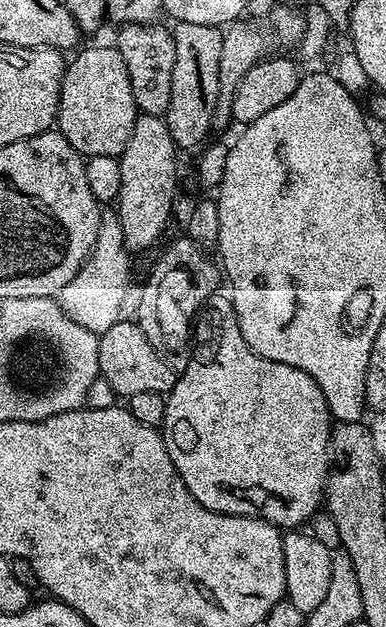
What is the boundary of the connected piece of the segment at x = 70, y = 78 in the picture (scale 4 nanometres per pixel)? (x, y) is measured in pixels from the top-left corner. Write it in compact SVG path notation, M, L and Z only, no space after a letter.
M98 44L95 48L84 48L69 57L66 73L62 75L56 128L83 158L119 157L124 146L128 146L132 126L140 115L136 98L132 98L128 66L124 66L124 58L120 58L117 47L105 48Z

